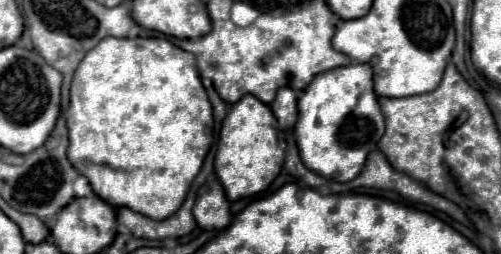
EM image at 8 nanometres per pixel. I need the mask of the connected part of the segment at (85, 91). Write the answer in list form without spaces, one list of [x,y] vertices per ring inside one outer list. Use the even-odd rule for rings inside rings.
[[[104,38],[76,68],[68,112],[68,160],[72,166],[90,180],[100,198],[148,218],[168,218],[182,206],[212,146],[212,138],[206,134],[214,126],[212,104],[200,82],[196,58],[164,38]]]

